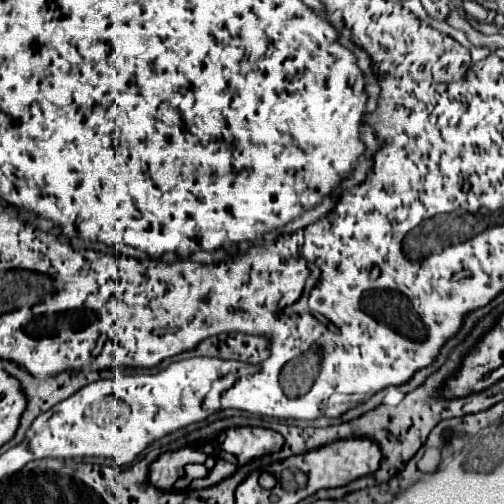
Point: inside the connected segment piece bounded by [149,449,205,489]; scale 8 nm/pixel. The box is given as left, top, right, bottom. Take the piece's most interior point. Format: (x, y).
(164, 472)

